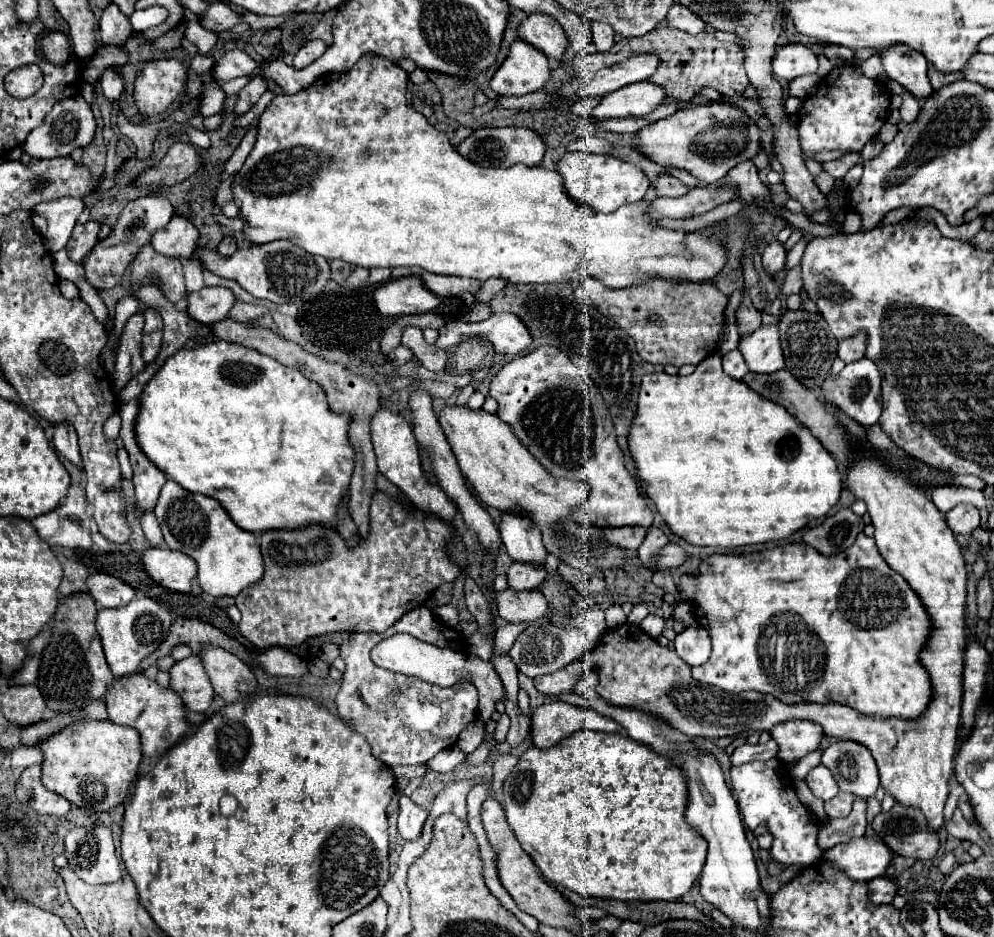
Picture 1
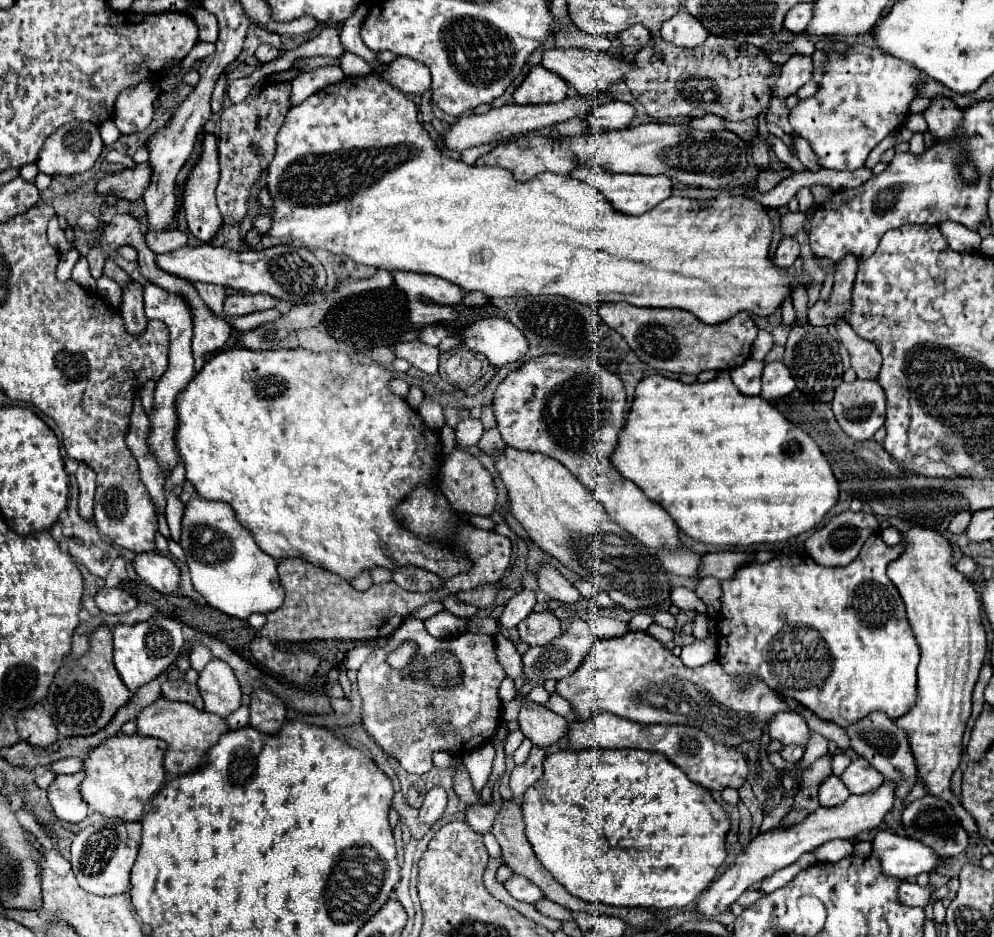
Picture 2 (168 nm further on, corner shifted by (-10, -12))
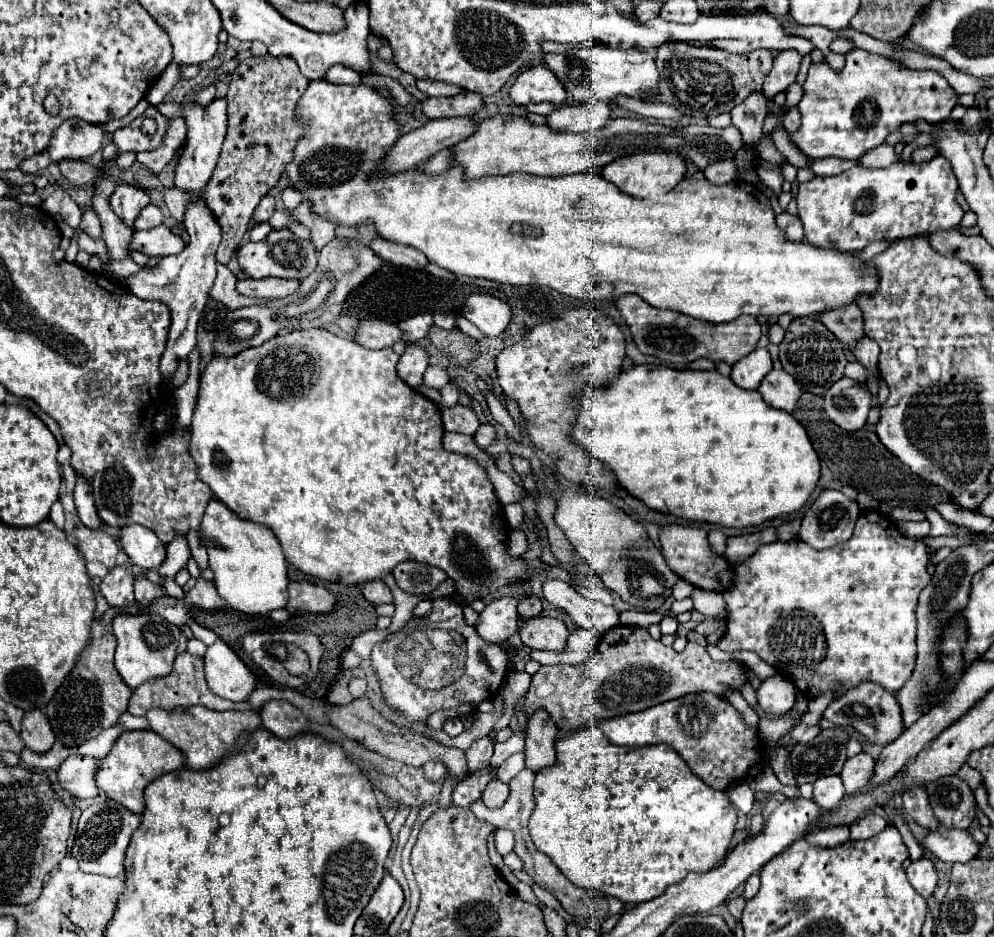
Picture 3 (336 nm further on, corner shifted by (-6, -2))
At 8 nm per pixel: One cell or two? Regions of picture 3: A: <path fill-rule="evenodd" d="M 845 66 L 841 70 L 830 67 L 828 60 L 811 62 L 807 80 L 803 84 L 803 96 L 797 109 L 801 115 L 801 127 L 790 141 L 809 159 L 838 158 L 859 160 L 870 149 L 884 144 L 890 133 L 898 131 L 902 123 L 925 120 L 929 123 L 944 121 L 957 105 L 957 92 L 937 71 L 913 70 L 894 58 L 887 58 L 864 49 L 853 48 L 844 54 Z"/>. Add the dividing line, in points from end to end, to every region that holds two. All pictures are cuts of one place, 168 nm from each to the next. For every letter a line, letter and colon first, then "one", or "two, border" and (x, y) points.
A: one

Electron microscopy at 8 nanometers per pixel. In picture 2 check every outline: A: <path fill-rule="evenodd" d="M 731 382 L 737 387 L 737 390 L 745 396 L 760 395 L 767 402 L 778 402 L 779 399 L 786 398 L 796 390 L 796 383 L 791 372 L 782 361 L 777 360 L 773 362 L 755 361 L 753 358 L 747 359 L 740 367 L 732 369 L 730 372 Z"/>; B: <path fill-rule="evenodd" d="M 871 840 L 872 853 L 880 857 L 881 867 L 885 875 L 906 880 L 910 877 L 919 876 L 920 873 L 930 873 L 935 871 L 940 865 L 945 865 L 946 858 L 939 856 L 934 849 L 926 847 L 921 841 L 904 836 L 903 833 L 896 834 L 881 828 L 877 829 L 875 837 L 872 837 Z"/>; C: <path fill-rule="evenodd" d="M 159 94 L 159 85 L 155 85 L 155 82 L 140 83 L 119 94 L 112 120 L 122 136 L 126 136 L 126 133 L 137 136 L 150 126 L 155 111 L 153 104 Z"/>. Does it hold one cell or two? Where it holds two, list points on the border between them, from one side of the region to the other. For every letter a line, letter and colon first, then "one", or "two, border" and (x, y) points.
A: two, border (766, 364), (762, 368), (760, 394)
B: one
C: one

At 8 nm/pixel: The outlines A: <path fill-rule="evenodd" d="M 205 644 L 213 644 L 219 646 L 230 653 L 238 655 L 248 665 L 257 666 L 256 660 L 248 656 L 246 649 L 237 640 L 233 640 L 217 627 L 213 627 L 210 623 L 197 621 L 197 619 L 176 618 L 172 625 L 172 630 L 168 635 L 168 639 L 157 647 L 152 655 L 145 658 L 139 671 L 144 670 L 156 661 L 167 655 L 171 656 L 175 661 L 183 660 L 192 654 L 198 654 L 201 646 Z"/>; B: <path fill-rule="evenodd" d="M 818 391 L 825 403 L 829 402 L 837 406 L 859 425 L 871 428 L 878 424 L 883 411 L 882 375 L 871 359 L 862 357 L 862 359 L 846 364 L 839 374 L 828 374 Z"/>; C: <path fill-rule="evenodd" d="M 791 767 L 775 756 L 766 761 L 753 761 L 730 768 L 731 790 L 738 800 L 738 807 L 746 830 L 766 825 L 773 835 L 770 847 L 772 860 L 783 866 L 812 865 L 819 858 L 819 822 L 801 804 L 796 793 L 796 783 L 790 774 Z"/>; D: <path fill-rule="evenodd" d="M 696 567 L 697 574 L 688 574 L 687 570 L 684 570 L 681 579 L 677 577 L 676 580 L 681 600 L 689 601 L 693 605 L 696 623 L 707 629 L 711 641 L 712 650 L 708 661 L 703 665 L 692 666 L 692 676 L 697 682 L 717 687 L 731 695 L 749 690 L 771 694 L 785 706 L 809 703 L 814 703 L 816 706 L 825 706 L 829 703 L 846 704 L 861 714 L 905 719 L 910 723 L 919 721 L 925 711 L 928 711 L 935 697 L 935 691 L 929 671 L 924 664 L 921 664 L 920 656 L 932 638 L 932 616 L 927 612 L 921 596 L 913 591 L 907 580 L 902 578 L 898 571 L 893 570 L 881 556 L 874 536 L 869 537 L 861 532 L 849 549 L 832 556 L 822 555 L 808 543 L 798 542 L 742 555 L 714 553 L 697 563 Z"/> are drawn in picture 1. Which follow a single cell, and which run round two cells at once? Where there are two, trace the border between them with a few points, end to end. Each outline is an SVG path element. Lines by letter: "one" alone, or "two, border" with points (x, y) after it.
A: two, border (193, 653), (184, 641), (179, 640), (170, 649), (168, 654)
B: one
C: one
D: one

